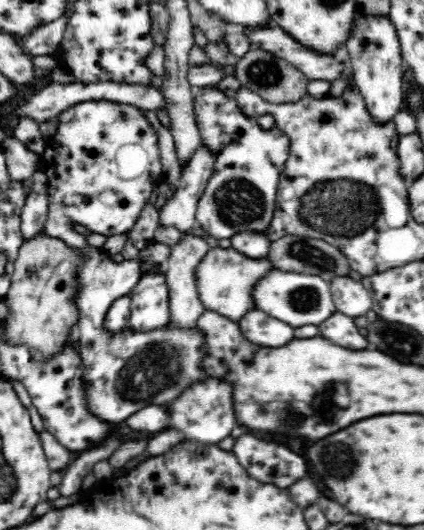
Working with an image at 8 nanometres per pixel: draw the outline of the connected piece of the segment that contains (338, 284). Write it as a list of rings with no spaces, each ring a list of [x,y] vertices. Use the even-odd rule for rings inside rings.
[[[338,277],[330,282],[333,302],[339,312],[349,318],[365,316],[372,310],[372,294],[362,284],[350,277]]]

